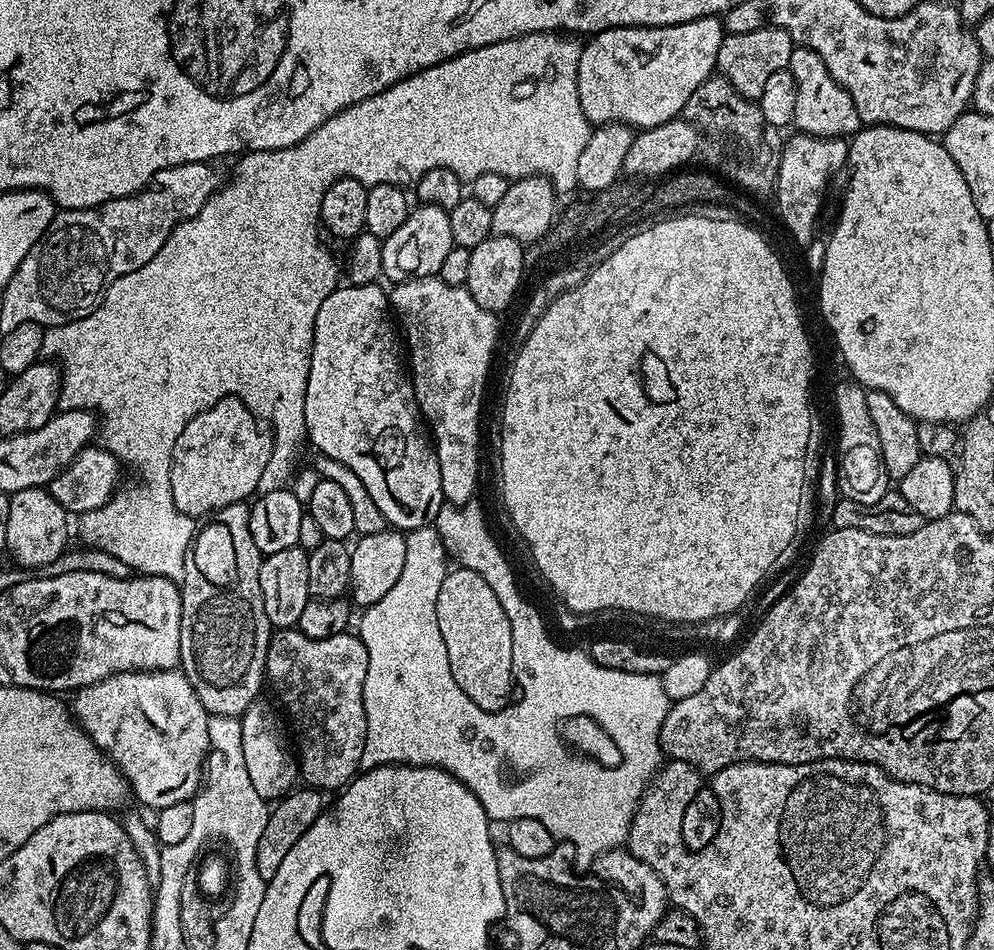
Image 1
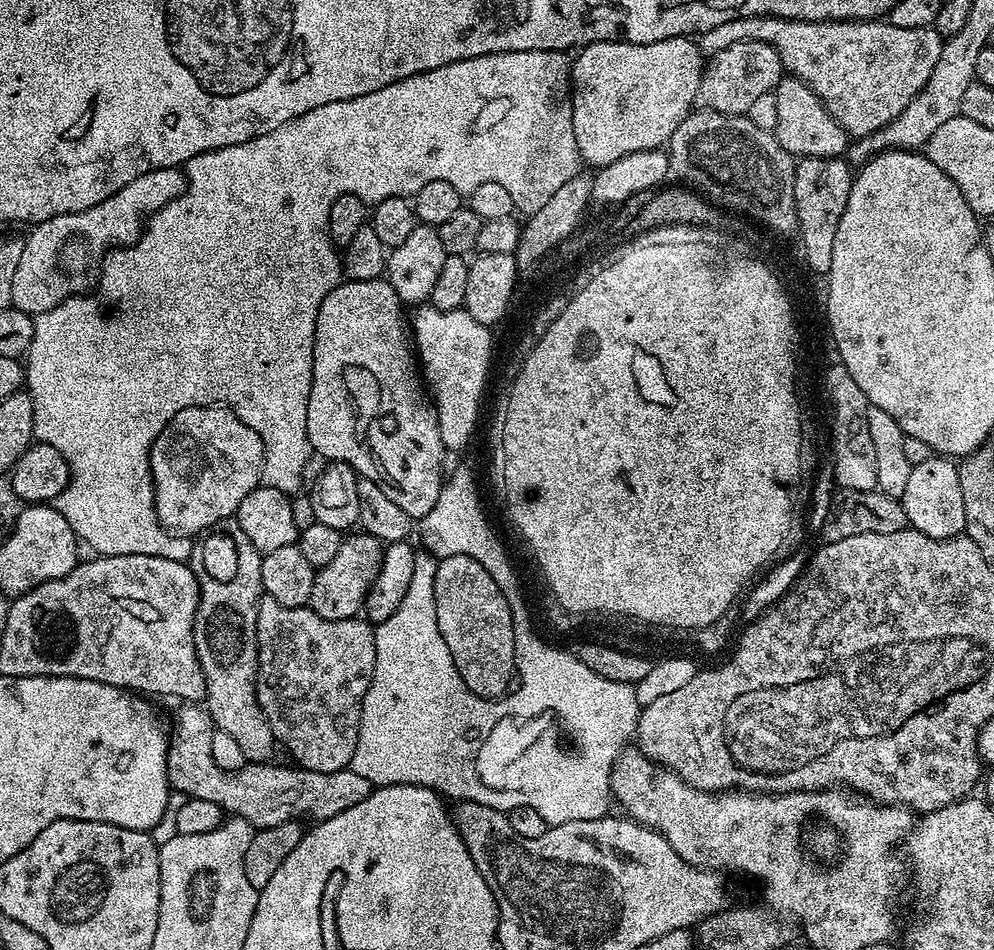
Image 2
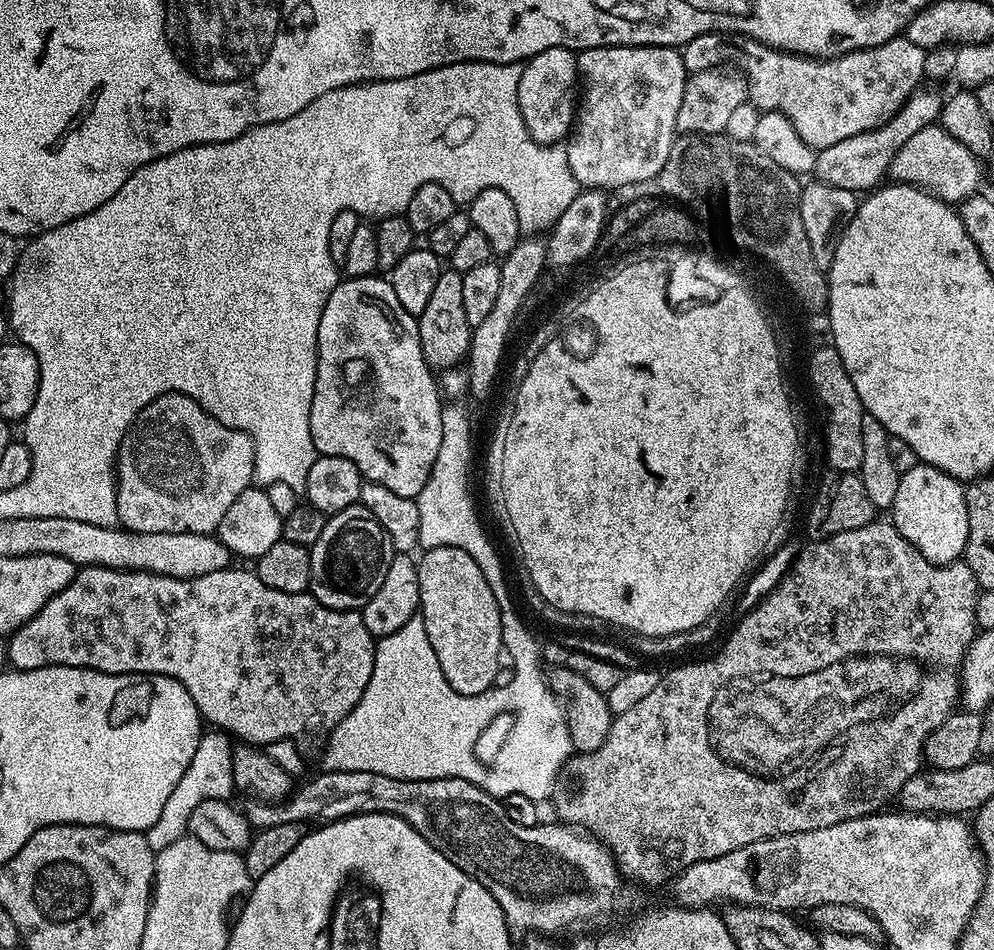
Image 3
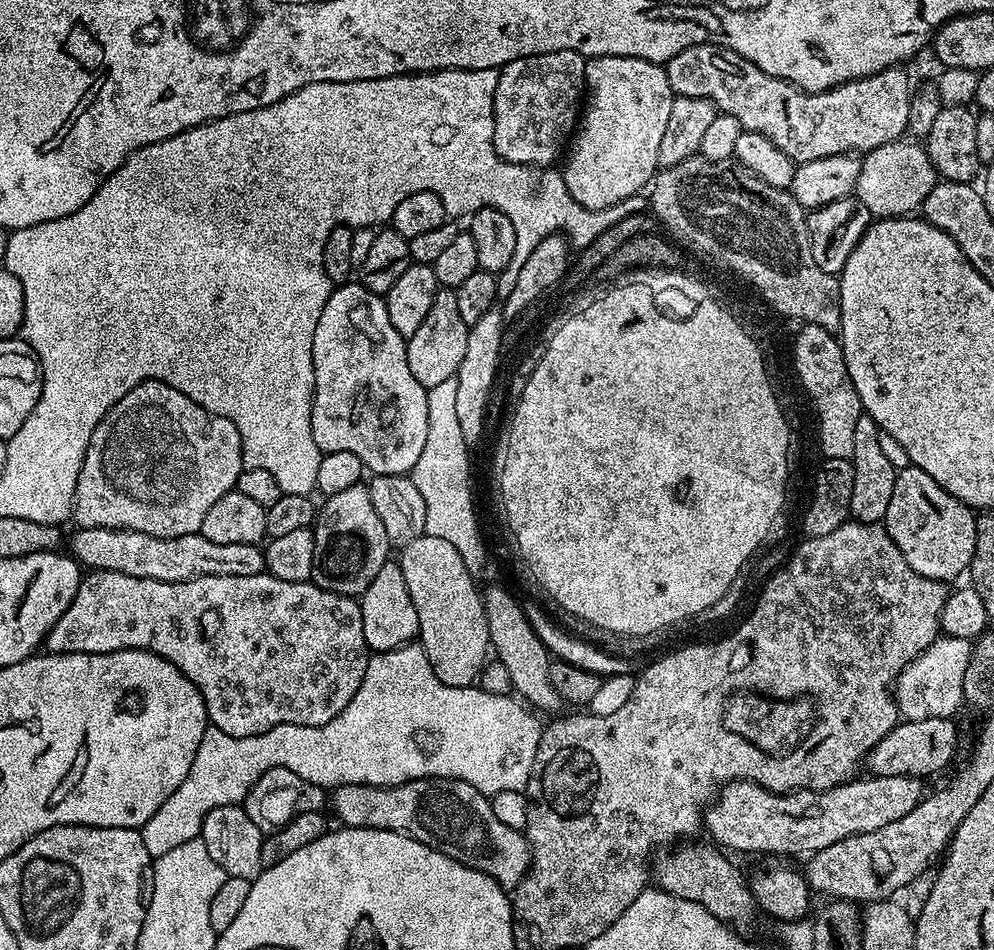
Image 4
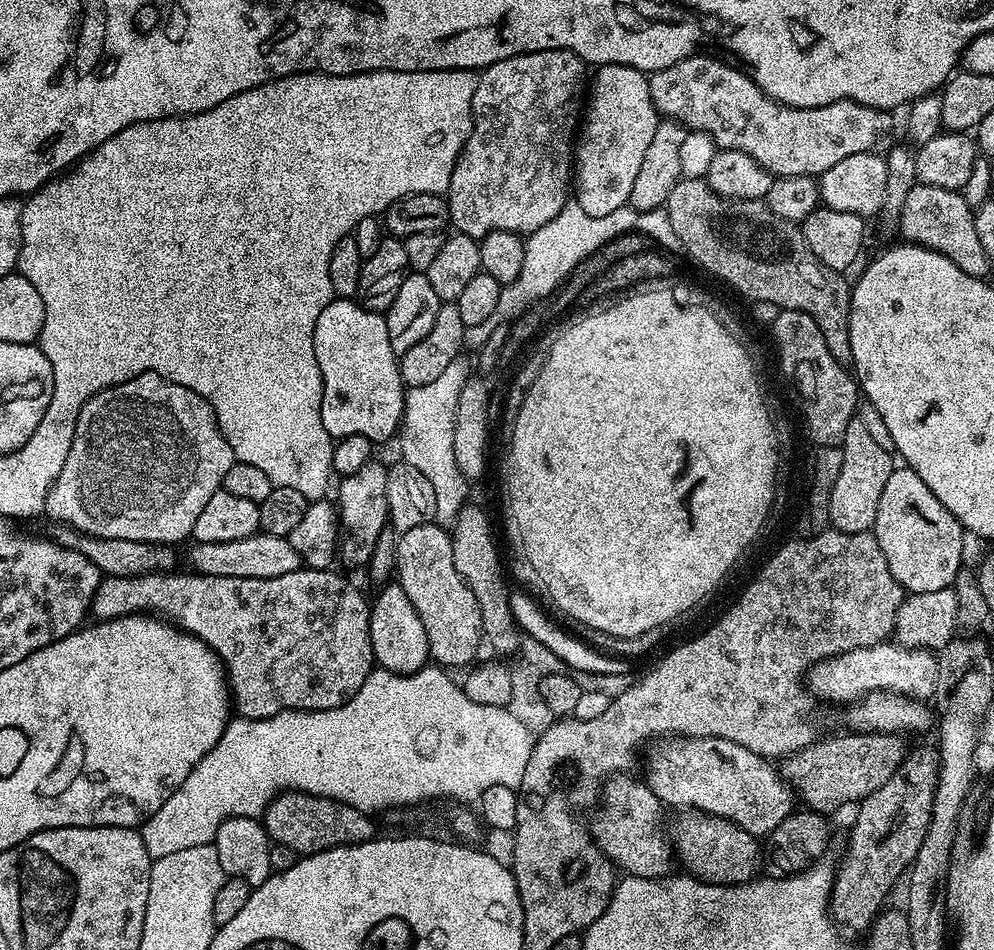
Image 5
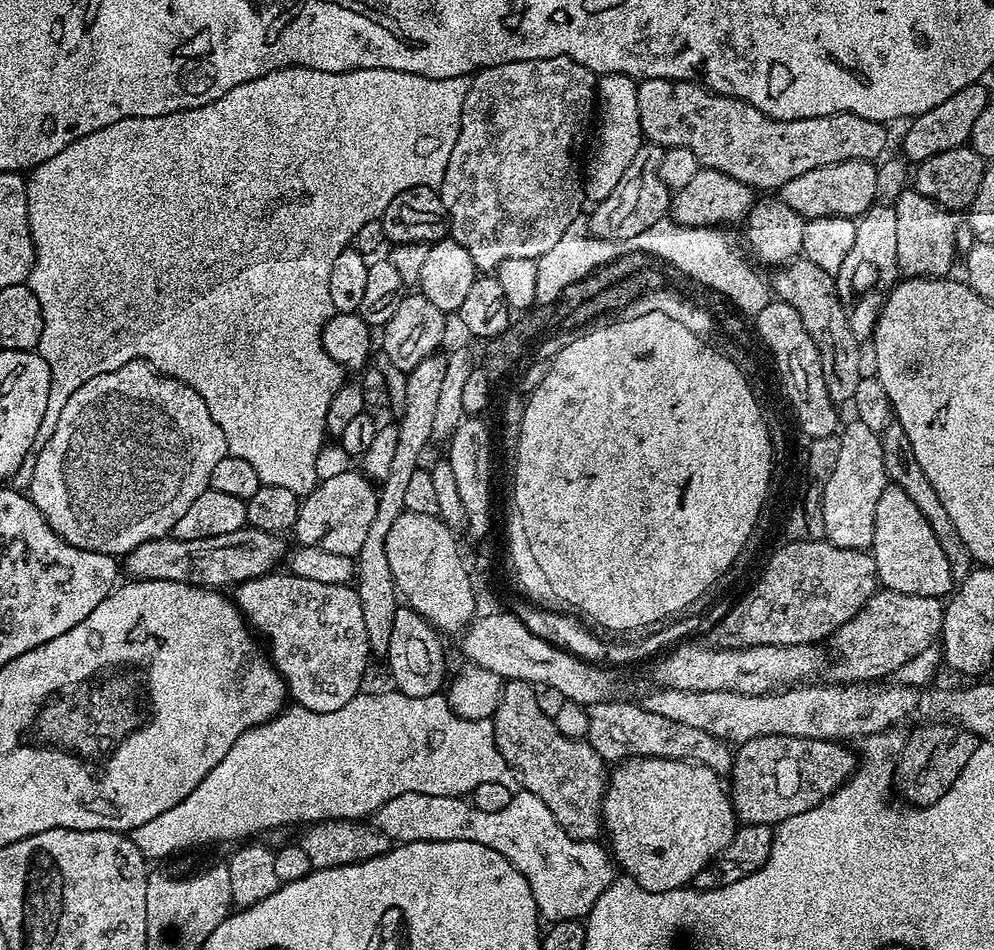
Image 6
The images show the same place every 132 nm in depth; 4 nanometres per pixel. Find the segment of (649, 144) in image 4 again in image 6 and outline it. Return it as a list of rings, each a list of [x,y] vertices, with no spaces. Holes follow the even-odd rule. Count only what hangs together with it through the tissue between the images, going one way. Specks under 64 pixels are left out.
[[[601,75],[596,81],[595,111],[600,116],[600,125],[596,128],[596,141],[592,144],[592,157],[588,160],[588,169],[584,172],[582,192],[592,199],[592,202],[605,200],[618,186],[618,178],[626,174],[626,166],[634,158],[634,154],[642,147],[642,133],[636,110],[637,81],[631,76]]]

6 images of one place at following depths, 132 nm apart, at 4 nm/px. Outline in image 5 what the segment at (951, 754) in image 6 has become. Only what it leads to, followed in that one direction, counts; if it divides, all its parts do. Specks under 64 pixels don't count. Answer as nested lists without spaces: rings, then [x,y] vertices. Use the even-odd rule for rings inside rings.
[[[935,747],[932,748],[916,748],[905,755],[902,766],[898,766],[898,770],[894,770],[894,774],[890,774],[890,778],[886,778],[886,782],[882,786],[878,786],[878,790],[874,790],[874,794],[870,794],[865,800],[859,801],[858,807],[855,809],[856,821],[852,824],[852,834],[848,838],[848,849],[844,852],[844,861],[841,862],[840,868],[835,869],[834,879],[832,882],[832,902],[830,911],[832,919],[845,933],[860,932],[860,934],[867,933],[868,929],[872,927],[873,920],[880,915],[882,909],[885,907],[884,899],[892,892],[892,887],[896,883],[901,883],[902,877],[907,873],[908,869],[912,867],[912,861],[916,859],[918,854],[918,846],[922,846],[922,838],[926,838],[926,830],[928,824],[932,821],[932,807],[934,806],[934,794],[938,786],[938,778],[940,777],[940,753]]]

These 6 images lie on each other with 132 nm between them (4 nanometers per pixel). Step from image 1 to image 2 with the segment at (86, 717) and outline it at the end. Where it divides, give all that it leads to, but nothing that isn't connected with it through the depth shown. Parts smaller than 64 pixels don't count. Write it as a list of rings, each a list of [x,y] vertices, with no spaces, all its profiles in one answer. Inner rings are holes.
[[[200,706],[181,708],[184,709],[177,714],[176,721],[172,724],[172,732],[170,728],[168,741],[167,780],[169,789],[173,793],[181,792],[181,797],[184,798],[214,802],[229,817],[250,822],[253,829],[259,830],[278,826],[282,822],[290,822],[291,820],[312,820],[308,822],[329,820],[334,818],[334,814],[342,814],[342,810],[350,810],[350,806],[362,802],[373,791],[374,785],[370,781],[362,778],[362,774],[354,774],[350,770],[322,774],[299,766],[279,768],[276,762],[265,762],[237,768],[235,772],[226,772],[217,766],[214,758],[210,758],[210,733],[214,729],[207,711]]]

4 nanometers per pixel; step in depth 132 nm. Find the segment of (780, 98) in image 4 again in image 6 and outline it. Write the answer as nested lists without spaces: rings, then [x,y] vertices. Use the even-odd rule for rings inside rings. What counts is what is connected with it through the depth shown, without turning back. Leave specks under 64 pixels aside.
[[[647,78],[641,79],[636,85],[636,110],[638,112],[640,131],[645,141],[651,142],[661,149],[685,148],[686,150],[690,150],[690,154],[694,154],[694,158],[698,158],[698,162],[701,166],[713,168],[722,174],[730,174],[730,178],[738,178],[738,182],[746,182],[746,186],[750,186],[754,190],[760,190],[760,188],[773,188],[773,190],[778,190],[782,188],[790,178],[796,178],[798,174],[806,174],[806,170],[814,170],[815,168],[830,166],[838,162],[846,162],[847,160],[879,161],[881,157],[885,155],[884,147],[888,144],[887,127],[885,127],[884,124],[874,122],[870,118],[858,118],[858,114],[835,112],[829,116],[819,116],[818,118],[779,120],[778,118],[770,118],[766,114],[762,114],[762,110],[758,110],[738,98],[734,98],[733,96],[719,96],[718,93],[712,92],[709,88],[704,87],[703,83],[695,80],[667,80],[666,78],[654,78],[653,80]]]

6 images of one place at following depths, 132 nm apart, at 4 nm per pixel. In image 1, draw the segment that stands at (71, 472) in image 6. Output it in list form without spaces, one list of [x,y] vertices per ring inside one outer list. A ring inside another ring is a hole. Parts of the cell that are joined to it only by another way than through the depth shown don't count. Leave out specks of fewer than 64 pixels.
[[[237,396],[222,398],[205,412],[197,414],[188,423],[186,430],[178,434],[178,442],[172,451],[170,466],[170,494],[174,506],[178,506],[182,514],[193,518],[199,516],[204,518],[220,508],[247,501],[256,492],[258,478],[262,478],[262,469],[266,467],[266,462],[270,462],[271,453],[271,428],[257,420],[256,415]]]

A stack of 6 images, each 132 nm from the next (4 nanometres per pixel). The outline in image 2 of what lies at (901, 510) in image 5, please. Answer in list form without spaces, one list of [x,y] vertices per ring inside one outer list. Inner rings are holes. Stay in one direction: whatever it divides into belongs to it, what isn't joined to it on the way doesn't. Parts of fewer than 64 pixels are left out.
[[[934,454],[926,462],[912,465],[906,490],[898,497],[906,510],[909,525],[930,538],[945,540],[964,532],[966,506],[962,506],[962,482],[960,469],[955,459]]]

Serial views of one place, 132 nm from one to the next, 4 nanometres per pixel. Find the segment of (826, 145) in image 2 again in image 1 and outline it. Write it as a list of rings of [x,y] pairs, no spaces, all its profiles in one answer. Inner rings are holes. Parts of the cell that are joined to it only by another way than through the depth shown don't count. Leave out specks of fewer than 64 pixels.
[[[793,47],[787,72],[794,78],[796,97],[794,98],[794,118],[792,124],[797,133],[822,138],[851,138],[860,131],[862,125],[854,100],[826,70],[826,62],[809,48]]]

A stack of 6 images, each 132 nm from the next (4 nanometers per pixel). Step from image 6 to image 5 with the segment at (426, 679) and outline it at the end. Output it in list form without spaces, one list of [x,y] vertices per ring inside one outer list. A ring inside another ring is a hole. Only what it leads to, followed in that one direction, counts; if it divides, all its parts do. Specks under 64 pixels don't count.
[[[388,582],[381,588],[384,589],[370,600],[370,642],[375,663],[388,672],[397,672],[403,676],[417,672],[430,660],[426,626],[422,626],[418,610],[414,610],[410,597],[399,582]]]

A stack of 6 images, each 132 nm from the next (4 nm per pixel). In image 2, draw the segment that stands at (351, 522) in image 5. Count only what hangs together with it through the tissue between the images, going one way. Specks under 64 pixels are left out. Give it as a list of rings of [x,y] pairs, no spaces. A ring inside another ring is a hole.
[[[363,530],[348,534],[341,539],[338,552],[326,566],[322,566],[314,578],[307,607],[312,609],[318,618],[327,620],[351,620],[364,607],[364,599],[380,569],[385,545]]]

